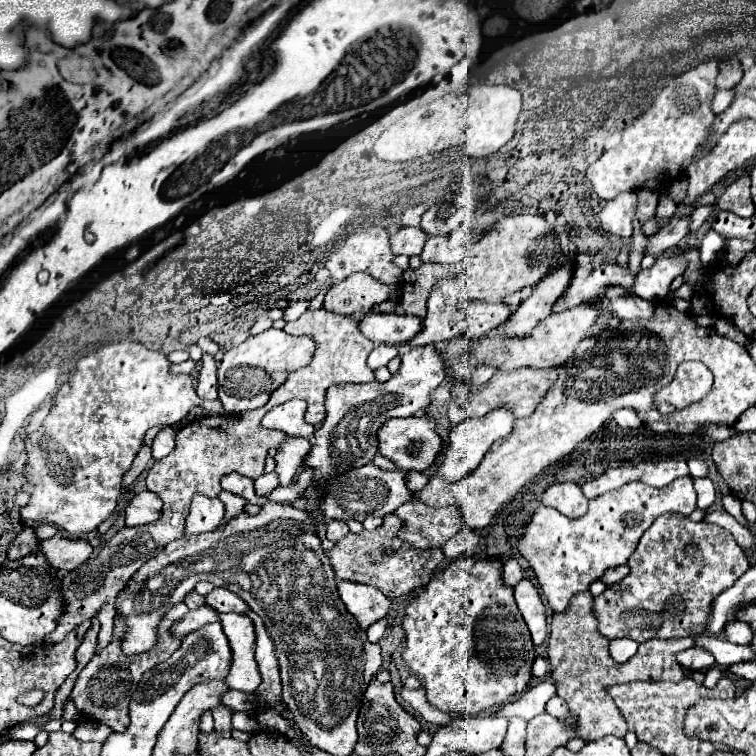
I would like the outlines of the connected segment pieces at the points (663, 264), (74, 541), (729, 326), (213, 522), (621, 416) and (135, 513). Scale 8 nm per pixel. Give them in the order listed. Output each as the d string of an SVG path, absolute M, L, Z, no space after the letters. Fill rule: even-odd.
M657 258L653 268L641 270L635 276L633 292L645 300L663 300L669 292L669 284L673 278L681 276L687 262L683 258Z
M57 532L51 540L43 540L41 552L49 560L49 564L57 570L69 570L85 564L93 554L93 546L83 538L65 538Z
M719 318L719 320L713 324L713 330L715 330L719 336L725 336L725 338L729 338L729 340L741 344L741 346L747 346L747 344L751 342L747 336L743 336L743 334L735 328L733 322L729 322L729 320L725 320L725 318Z
M195 494L191 500L191 514L187 516L187 532L185 534L201 534L217 528L225 514L219 498L209 498L203 494Z
M617 410L615 414L613 414L613 418L615 418L615 422L621 426L621 428L628 429L637 429L641 427L641 420L639 420L639 416L633 412L633 410Z
M149 490L139 492L125 508L125 524L127 526L153 524L161 518L161 510L163 510L163 502L157 494Z

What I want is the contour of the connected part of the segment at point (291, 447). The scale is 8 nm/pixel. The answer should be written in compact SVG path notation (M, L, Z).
M287 438L285 442L279 444L277 448L277 468L275 472L279 474L279 486L289 486L293 484L293 478L301 472L301 468L305 466L305 456L309 454L309 440L305 438Z

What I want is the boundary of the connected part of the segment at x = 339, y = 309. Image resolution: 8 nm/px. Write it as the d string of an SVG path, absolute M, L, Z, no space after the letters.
M351 274L333 284L325 294L325 308L337 314L365 314L375 304L389 300L397 284L383 284L369 274Z

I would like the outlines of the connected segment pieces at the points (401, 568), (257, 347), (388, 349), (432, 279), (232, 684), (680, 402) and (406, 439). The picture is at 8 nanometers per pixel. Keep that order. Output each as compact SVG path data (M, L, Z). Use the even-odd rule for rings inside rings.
M389 514L383 518L383 524L369 532L369 530L363 530L361 534L347 534L341 542L337 542L337 546L329 552L329 558L331 558L331 564L333 564L333 570L339 578L343 580L353 580L353 582L361 582L361 584L369 584L369 586L375 586L379 588L385 596L389 596L391 600L393 598L399 598L419 586L427 586L427 582L431 580L431 576L441 568L439 564L445 562L445 556L440 549L429 550L415 550L411 548L409 544L405 544L403 540L399 540L395 536L395 532L401 528L401 520L395 516L395 514ZM381 546L389 546L389 548L395 548L395 552L391 556L387 556L387 560L383 558L381 564L371 564L371 562L365 562L367 560L367 552L371 552L371 548L379 548Z
M269 328L257 336L247 338L241 348L231 348L225 352L223 362L217 370L219 376L219 400L223 404L225 412L243 412L243 410L255 410L267 404L271 392L285 384L285 378L295 372L293 360L303 360L303 366L307 366L315 354L317 344L309 336L291 336L285 330ZM303 348L303 356L295 354Z
M379 344L379 346L375 346L373 348L373 352L369 354L369 358L367 358L367 364L377 364L377 368L381 368L381 366L387 366L387 362L391 360L391 358L395 358L395 356L399 356L401 352L399 352L399 346L389 346L389 344Z
M423 264L417 270L405 270L401 276L401 310L411 316L427 316L427 294L443 276L459 274L459 264Z
M221 614L223 630L233 648L233 666L227 674L227 684L233 690L255 694L261 684L261 672L253 658L255 630L249 616Z
M685 362L677 368L677 374L669 386L665 386L655 396L655 407L662 414L671 414L701 400L709 394L713 384L713 374L701 362Z
M427 414L409 416L409 418L391 418L379 428L379 454L389 458L397 468L409 470L427 470L433 462L437 452L441 450L441 438L435 432L435 420Z

